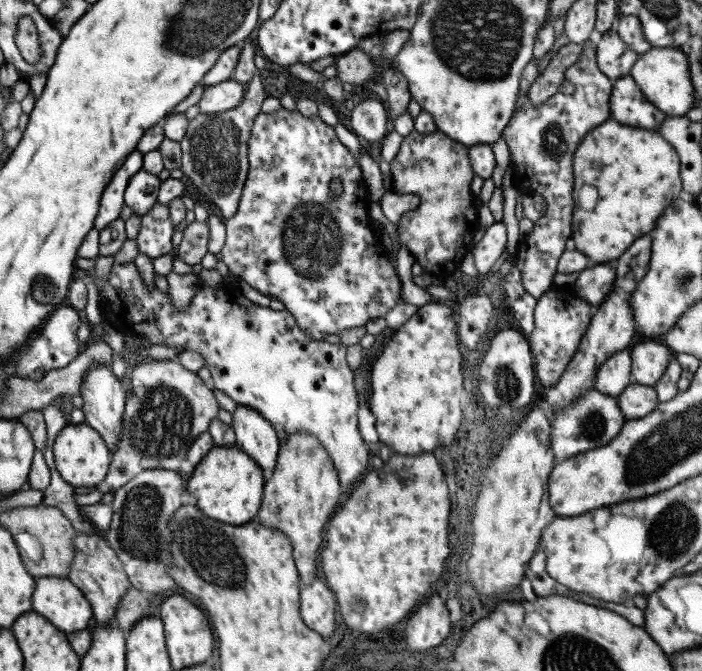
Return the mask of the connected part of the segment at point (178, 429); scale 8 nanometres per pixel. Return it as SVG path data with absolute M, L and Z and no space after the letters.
M163 360L163 361L147 361L147 364L135 364L129 372L129 386L131 386L131 394L125 395L123 418L121 418L121 427L123 430L118 434L118 441L116 447L112 450L110 455L110 463L108 466L108 471L106 472L105 478L102 480L102 486L104 490L115 492L120 486L123 486L126 482L129 482L138 472L143 470L153 470L157 468L163 468L165 470L177 471L181 460L185 458L187 449L189 445L197 438L198 434L205 432L208 429L209 422L213 419L217 419L216 414L219 409L215 397L213 397L212 390L206 388L199 377L189 370L185 370L183 366L180 366L177 360Z

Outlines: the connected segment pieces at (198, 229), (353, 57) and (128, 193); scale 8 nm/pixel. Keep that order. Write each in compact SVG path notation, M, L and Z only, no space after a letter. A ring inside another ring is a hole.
M192 221L183 229L182 237L173 255L185 262L185 264L200 264L205 252L207 252L208 226L205 221Z
M349 49L344 55L336 58L334 69L336 77L347 84L368 85L371 75L374 73L374 65L369 53L361 49Z
M142 168L129 177L122 196L125 206L139 217L156 203L160 180Z

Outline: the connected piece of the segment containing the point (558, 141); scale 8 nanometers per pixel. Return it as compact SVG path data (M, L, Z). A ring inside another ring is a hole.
M589 39L568 69L563 81L545 102L533 106L527 96L520 106L514 107L512 117L502 130L509 155L513 159L512 180L522 177L529 180L530 192L540 194L546 202L543 216L533 223L532 230L522 237L522 244L515 255L515 265L520 274L524 292L538 299L541 293L553 286L551 278L556 273L556 262L565 250L565 240L571 234L571 212L573 186L571 158L581 138L609 116L609 94L612 80L608 79L596 65L596 45Z

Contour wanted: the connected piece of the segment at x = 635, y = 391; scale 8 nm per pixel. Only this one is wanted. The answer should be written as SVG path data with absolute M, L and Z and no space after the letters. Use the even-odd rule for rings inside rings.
M631 382L616 398L625 420L641 419L651 412L658 403L653 387Z

